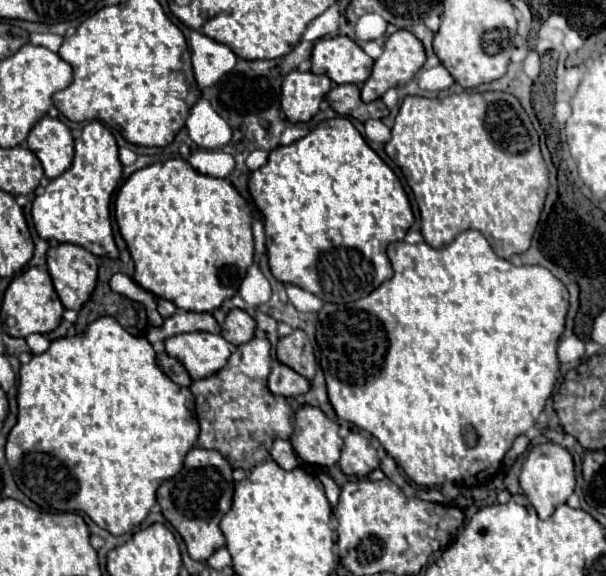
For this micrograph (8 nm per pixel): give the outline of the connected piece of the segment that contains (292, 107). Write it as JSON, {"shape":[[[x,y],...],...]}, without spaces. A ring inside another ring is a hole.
{"shape":[[[290,71],[282,83],[282,111],[290,123],[306,123],[310,121],[330,91],[332,81],[326,75]]]}

